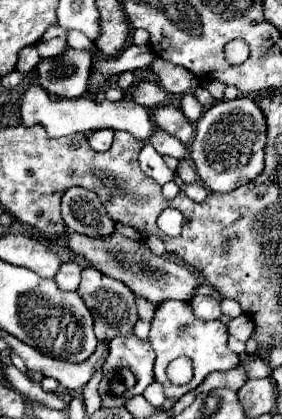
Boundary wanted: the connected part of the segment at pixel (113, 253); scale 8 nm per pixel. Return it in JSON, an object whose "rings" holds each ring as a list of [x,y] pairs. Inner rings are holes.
{"rings":[[[67,232],[65,238],[61,238],[63,248],[71,250],[77,256],[83,256],[91,268],[99,270],[101,274],[121,280],[135,296],[145,298],[147,302],[159,306],[165,300],[181,300],[189,302],[195,296],[195,288],[201,284],[199,276],[191,272],[183,262],[175,262],[167,256],[157,256],[151,252],[151,248],[143,240],[127,238],[119,232],[113,232],[109,236],[91,238],[77,232]]]}

